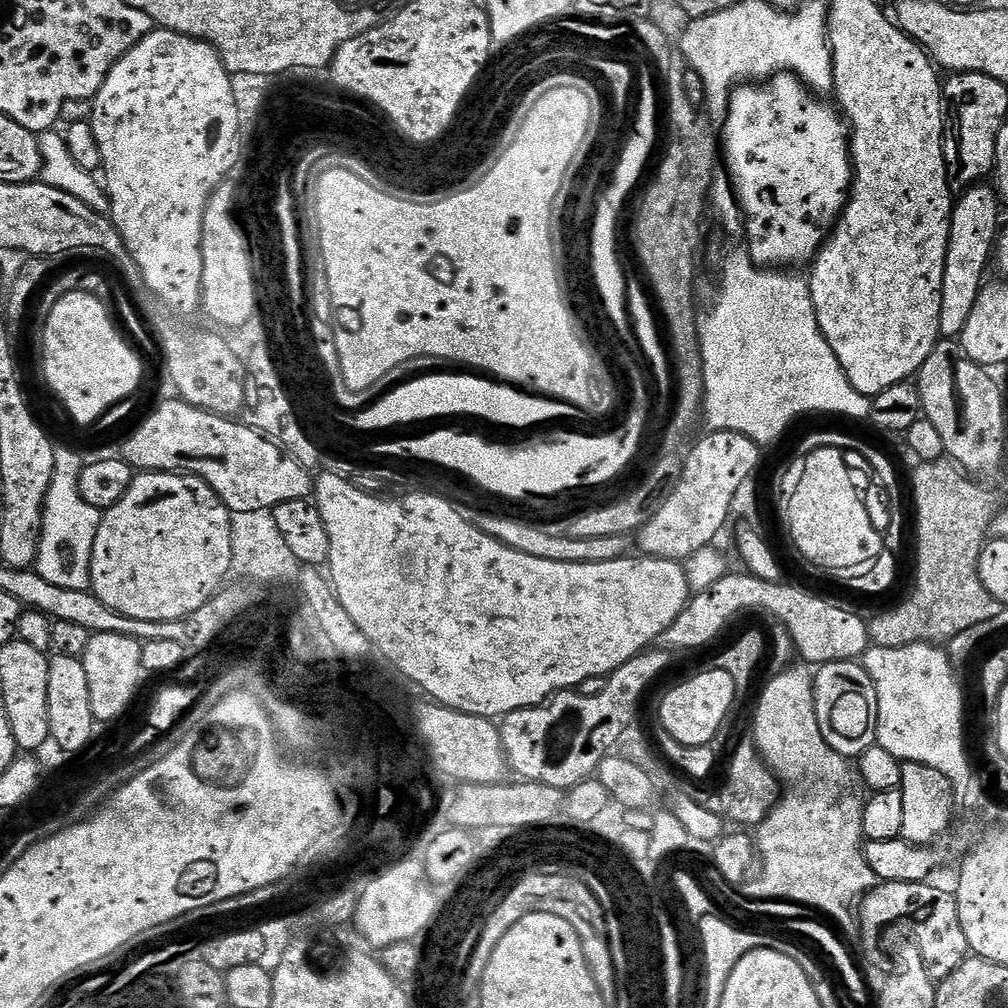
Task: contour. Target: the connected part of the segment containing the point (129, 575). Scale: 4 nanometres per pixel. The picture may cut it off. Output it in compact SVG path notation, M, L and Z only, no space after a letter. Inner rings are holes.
M141 471L133 475L126 494L120 501L107 509L100 517L98 534L94 538L94 550L92 551L92 582L90 590L110 610L122 614L126 618L145 620L146 622L166 622L167 620L185 620L194 610L202 607L207 600L211 600L217 592L221 591L224 579L229 579L231 570L231 548L232 548L232 515L228 507L214 494L214 490L202 478L197 476L185 476L179 472L146 472Z

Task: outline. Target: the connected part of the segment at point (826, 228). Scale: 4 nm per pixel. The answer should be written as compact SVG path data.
M779 72L763 82L749 82L740 85L735 89L728 103L728 113L722 118L724 124L724 136L722 132L722 164L726 169L728 181L732 183L732 191L736 197L736 202L740 206L742 217L743 235L748 235L748 245L746 251L752 257L753 264L762 268L773 270L784 270L787 264L804 264L815 257L824 241L832 235L836 221L844 213L844 207L848 205L848 197L852 187L852 154L850 151L850 129L841 113L837 111L831 103L823 104L821 97L813 92L804 81L792 75L790 72Z

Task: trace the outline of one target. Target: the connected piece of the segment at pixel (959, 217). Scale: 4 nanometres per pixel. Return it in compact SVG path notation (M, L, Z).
M992 186L969 188L955 201L946 250L946 266L942 274L941 337L959 338L966 321L970 319L970 310L974 310L974 302L978 302L978 294L986 283L984 271L990 268L996 247L996 234L1002 227L1000 211L1000 197Z

